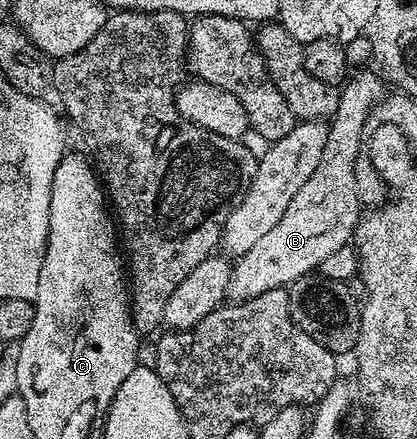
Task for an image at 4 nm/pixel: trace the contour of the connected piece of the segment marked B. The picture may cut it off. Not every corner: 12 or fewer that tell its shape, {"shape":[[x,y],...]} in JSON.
{"shape":[[382,78],[340,86],[319,167],[236,258],[230,302],[286,288],[352,242],[353,164]]}

